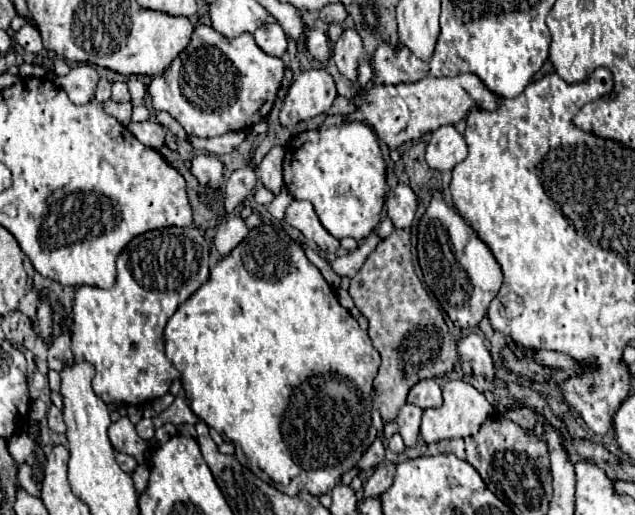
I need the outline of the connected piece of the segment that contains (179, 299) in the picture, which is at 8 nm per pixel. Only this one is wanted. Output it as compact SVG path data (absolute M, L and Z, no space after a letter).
M167 227L147 231L129 241L129 245L117 257L117 281L111 289L99 289L91 285L81 285L73 299L73 355L75 363L91 363L95 367L93 391L105 397L105 403L125 403L143 405L153 399L163 397L179 371L165 357L163 329L167 319L175 309L191 297L209 277L209 245L197 227Z

